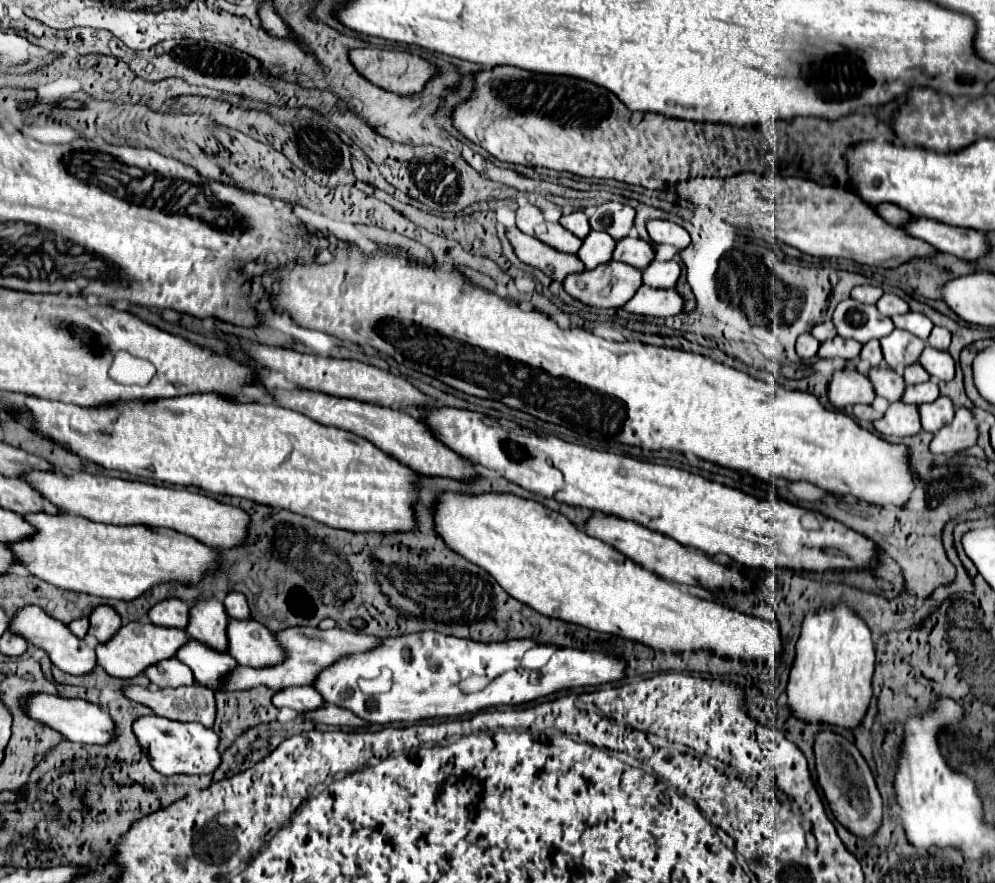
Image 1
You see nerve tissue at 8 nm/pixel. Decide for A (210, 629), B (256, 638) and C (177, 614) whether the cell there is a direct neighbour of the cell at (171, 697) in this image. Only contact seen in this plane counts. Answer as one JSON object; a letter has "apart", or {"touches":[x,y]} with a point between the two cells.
{"A":"apart","B":"apart","C":"apart"}

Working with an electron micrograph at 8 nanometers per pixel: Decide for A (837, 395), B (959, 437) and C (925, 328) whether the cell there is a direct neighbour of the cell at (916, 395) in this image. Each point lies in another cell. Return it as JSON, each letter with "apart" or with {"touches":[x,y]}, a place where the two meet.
{"A":"apart","B":"apart","C":"apart"}

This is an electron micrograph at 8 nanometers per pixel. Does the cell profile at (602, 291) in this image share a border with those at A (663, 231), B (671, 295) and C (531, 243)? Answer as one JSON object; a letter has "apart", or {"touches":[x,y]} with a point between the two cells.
{"A":"apart","B":{"touches":[632,295]},"C":{"touches":[572,272]}}

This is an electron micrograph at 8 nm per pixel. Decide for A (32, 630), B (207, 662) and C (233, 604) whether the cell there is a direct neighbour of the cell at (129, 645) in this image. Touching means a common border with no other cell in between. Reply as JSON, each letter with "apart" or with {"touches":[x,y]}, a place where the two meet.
{"A":{"touches":[95,656]},"B":{"touches":[180,647]},"C":"apart"}

